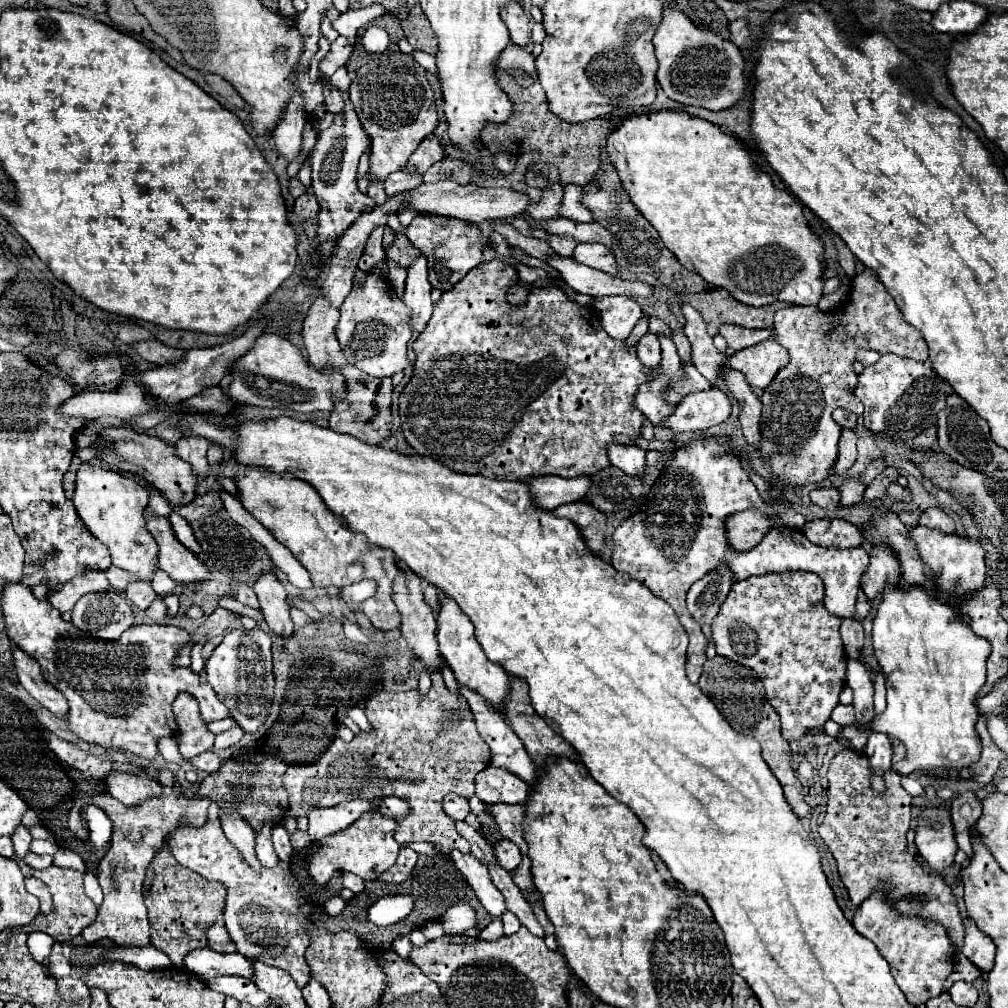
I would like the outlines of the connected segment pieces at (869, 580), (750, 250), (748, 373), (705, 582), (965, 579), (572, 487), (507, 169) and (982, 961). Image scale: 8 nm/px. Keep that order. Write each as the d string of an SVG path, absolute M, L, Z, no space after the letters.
M871 547L869 549L869 567L861 577L861 587L865 595L873 601L879 593L883 593L885 585L893 585L899 581L901 567L897 563L897 555L889 551L889 547Z
M657 111L657 113L643 113L643 115L637 115L637 117L625 119L607 137L607 155L609 155L615 171L619 173L621 185L629 193L629 197L635 203L637 211L641 211L641 215L657 229L661 241L677 257L677 261L685 269L701 275L703 281L709 287L725 289L739 303L753 305L753 307L763 307L763 305L769 305L769 303L775 303L775 301L785 301L785 303L791 303L791 305L817 305L819 297L823 295L823 243L811 231L811 227L807 225L807 219L803 217L803 209L795 201L795 197L791 193L787 193L787 191L777 189L773 185L771 177L751 159L749 151L735 137L723 133L717 125L713 125L713 123L709 123L705 119L691 117L691 115L679 113L679 111Z
M767 339L749 349L735 351L729 357L729 367L741 371L751 387L765 389L779 373L779 369L787 365L787 361L787 349L781 347L775 339Z
M717 567L717 571L711 571L703 579L695 581L687 593L687 609L691 617L701 625L709 625L719 613L721 603L727 599L731 585L733 577L727 567Z
M929 527L911 529L911 539L917 543L923 563L937 577L937 583L945 595L953 595L953 593L969 595L983 587L985 577L987 577L987 567L985 567L985 549L981 547L981 543L977 543L973 539L957 537L955 533L945 535L937 529L929 529Z
M543 475L529 479L529 491L533 491L533 503L537 503L539 509L553 511L559 505L573 503L585 497L589 491L591 479L589 477L577 477L577 479L565 479L559 475Z
M495 155L493 157L493 165L495 169L499 169L503 175L509 175L515 165L517 165L517 157L515 155Z
M967 919L963 921L965 925L965 943L963 943L963 949L961 953L981 971L981 973L989 973L991 967L993 967L993 961L995 961L995 945L991 943L991 939L981 933L973 919Z

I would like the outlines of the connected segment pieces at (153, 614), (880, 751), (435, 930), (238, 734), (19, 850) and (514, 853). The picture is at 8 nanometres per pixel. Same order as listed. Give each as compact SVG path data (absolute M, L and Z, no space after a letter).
M157 597L151 605L149 605L149 609L145 611L155 623L163 623L163 619L167 617L167 607L165 607L165 603L161 601L161 597Z
M873 733L867 741L865 753L871 761L871 767L877 775L883 775L885 771L891 769L891 755L893 755L893 747L891 747L891 739L883 733Z
M429 921L429 923L425 923L425 925L421 927L421 931L423 931L423 935L427 937L427 941L433 941L433 939L445 935L445 931L443 931L443 927L441 927L439 921Z
M233 725L231 729L227 729L227 731L223 731L221 735L215 737L215 749L227 749L227 747L235 745L241 737L243 737L241 727L239 725Z
M19 825L17 831L11 835L11 839L13 839L13 849L15 849L17 857L23 857L29 851L29 843L31 843L31 835L29 835L27 827Z
M497 841L497 843L493 845L493 849L495 849L495 855L497 855L499 865L501 865L503 869L513 871L513 869L521 863L521 851L519 851L519 847L517 847L515 843L511 843L511 841Z

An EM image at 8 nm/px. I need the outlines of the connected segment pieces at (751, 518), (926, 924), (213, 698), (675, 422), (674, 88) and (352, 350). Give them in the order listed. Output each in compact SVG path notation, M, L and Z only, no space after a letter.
M741 511L727 519L729 545L735 551L749 551L775 525L775 517L765 517L759 511Z
M879 883L869 899L865 899L855 915L853 915L853 927L867 939L875 943L879 953L887 959L891 965L891 973L905 993L907 1001L911 1005L921 1005L931 997L941 995L943 983L947 975L953 971L955 951L951 945L951 939L941 927L941 923L929 921L929 919L917 919L911 915L901 915L889 901L887 895L891 891L889 883Z
M21 581L5 583L1 605L9 639L41 665L43 677L53 687L61 689L69 701L69 729L89 745L155 759L157 739L177 733L171 703L181 691L197 697L205 723L229 715L229 709L207 683L199 681L199 675L173 667L177 651L189 643L189 633L175 625L133 625L119 641L69 639L77 627L63 621L45 599L35 599L29 585Z
M711 387L709 391L689 393L665 419L665 427L675 433L691 433L725 423L729 417L729 397L723 389Z
M677 7L663 9L663 21L655 33L653 45L659 61L657 81L669 99L709 111L723 111L745 97L745 61L741 51L731 41L711 31L697 29Z
M367 275L361 287L353 287L345 303L341 305L341 319L335 333L347 361L353 363L357 369L365 371L367 375L391 377L393 373L403 373L409 365L409 307L395 295L391 283L385 277Z

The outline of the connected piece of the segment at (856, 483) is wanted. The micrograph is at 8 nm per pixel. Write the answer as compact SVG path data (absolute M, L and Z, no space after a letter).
M851 477L841 485L841 505L843 507L851 507L855 503L859 503L863 499L865 493L865 485L859 481L859 477Z

